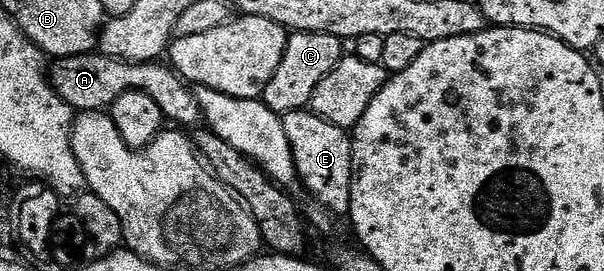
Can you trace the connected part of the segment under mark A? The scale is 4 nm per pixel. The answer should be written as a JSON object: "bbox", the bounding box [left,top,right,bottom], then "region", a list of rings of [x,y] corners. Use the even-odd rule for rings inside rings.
{"bbox":[51,54,202,126],"region":[[[90,54],[87,56],[62,56],[56,61],[57,64],[51,68],[51,83],[55,91],[62,96],[70,108],[78,113],[83,112],[99,112],[102,110],[112,109],[115,98],[119,98],[128,92],[145,92],[151,98],[155,98],[155,102],[159,106],[159,110],[165,116],[166,121],[172,122],[174,125],[185,126],[181,124],[193,124],[196,120],[202,119],[201,107],[197,105],[197,97],[194,89],[190,87],[186,81],[182,80],[172,67],[166,66],[161,62],[150,62],[147,64],[131,64],[124,60],[114,60],[112,56],[104,54]]]}

